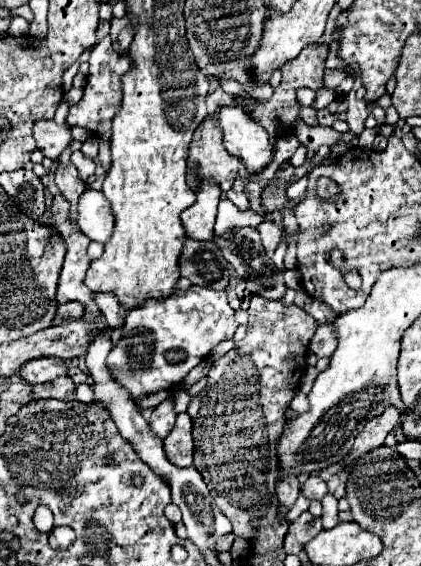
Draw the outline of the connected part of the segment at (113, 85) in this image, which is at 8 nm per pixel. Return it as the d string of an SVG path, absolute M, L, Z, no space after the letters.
M105 37L103 41L99 41L93 47L89 65L91 67L89 67L89 73L87 73L87 85L85 85L83 99L77 105L71 107L71 111L67 115L67 123L85 127L95 135L103 135L105 139L109 139L109 135L111 135L111 119L121 107L121 85L119 85L121 75L123 75L123 71L129 71L131 59L127 55L117 55L111 49L111 37Z

